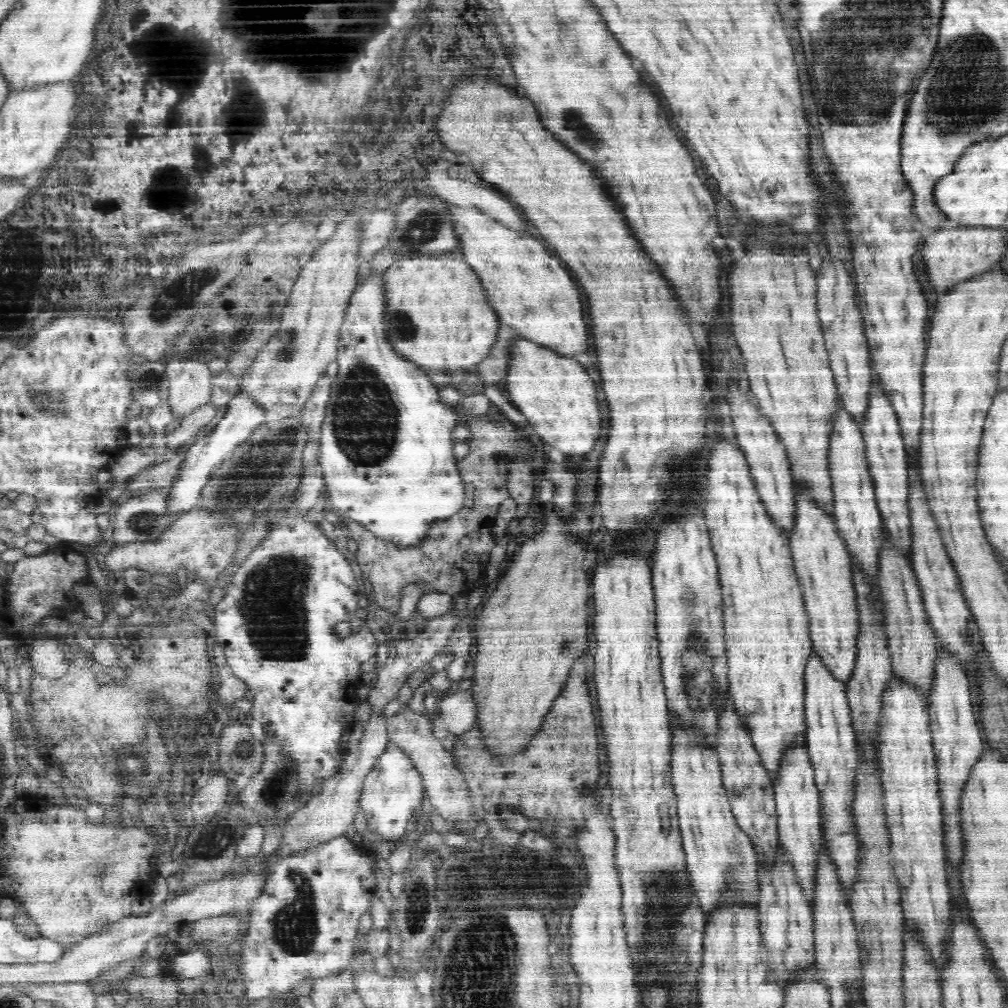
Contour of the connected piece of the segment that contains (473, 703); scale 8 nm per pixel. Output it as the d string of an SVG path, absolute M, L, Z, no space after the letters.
M473 689L454 690L438 704L437 720L454 735L462 735L478 722L478 705Z

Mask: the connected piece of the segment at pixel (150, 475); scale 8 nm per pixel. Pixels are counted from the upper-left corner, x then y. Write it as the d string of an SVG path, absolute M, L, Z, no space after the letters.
M182 450L181 452L170 453L165 460L158 462L157 464L148 467L140 475L130 478L128 482L132 482L127 486L128 490L147 490L146 486L150 486L152 489L158 489L164 487L169 489L170 482L173 482L180 472L181 466L184 461L189 457L189 450Z

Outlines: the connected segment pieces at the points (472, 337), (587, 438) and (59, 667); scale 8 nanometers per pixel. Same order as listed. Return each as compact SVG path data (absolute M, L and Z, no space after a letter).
M463 251L412 252L410 256L395 260L385 272L385 285L389 292L389 327L394 348L418 362L428 370L456 371L473 368L482 362L496 342L501 320L490 304L481 276L470 266Z
M519 338L504 381L510 402L526 416L530 426L534 426L534 432L542 436L544 442L572 456L584 456L594 450L604 428L604 416L598 400L598 386L576 360Z
M48 639L42 642L34 642L31 646L29 659L33 672L50 678L58 678L67 671L68 662L65 659L62 646L59 646L57 641Z

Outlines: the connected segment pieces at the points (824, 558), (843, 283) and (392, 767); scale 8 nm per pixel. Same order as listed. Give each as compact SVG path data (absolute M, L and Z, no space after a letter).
M798 494L797 506L798 524L792 531L789 546L795 574L800 589L802 589L803 605L808 617L808 634L812 639L814 656L820 659L822 667L826 667L826 671L830 672L830 675L838 680L838 683L842 683L847 692L847 684L852 680L852 675L856 668L858 658L857 638L860 636L861 627L852 559L848 555L849 553L842 538L837 534L833 518L829 518L812 501L808 501L804 495Z
M824 260L817 278L817 315L822 327L829 365L836 381L838 398L841 407L850 415L850 419L861 432L867 419L875 378L865 332L860 324L861 314L854 301L854 287L849 274L838 260Z
M393 740L386 742L382 754L376 758L374 766L366 775L363 793L359 801L359 811L366 821L366 828L374 832L376 838L387 840L394 845L412 836L414 810L427 799L422 773L407 752Z

